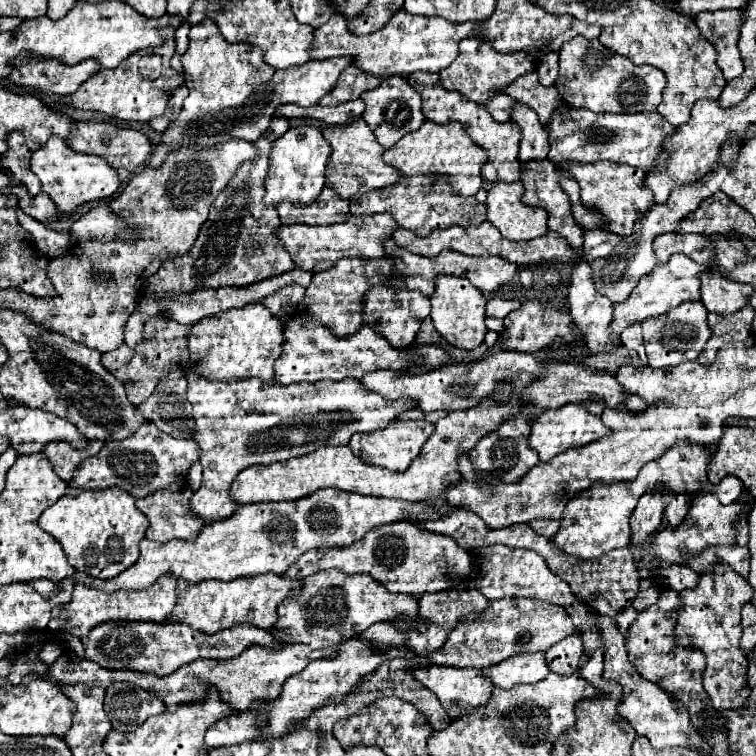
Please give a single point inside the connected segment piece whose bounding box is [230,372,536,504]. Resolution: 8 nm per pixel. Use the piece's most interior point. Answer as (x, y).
(436, 469)

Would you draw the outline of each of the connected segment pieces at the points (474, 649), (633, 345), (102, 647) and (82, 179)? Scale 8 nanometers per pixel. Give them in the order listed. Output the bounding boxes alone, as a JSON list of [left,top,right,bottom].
[[428,598,578,668],[620,324,646,366],[80,622,276,676],[30,136,120,212]]

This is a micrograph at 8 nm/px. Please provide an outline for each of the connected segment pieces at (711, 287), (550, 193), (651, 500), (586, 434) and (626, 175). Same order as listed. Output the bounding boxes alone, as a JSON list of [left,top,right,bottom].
[[700,266,754,316],[522,160,584,248],[632,490,664,544],[530,404,610,462],[562,162,654,236]]

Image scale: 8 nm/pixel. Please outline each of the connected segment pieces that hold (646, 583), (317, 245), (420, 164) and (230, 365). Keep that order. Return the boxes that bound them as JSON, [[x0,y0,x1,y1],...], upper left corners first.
[[634,580,658,612],[278,214,398,272],[384,120,486,196],[188,304,284,382]]

